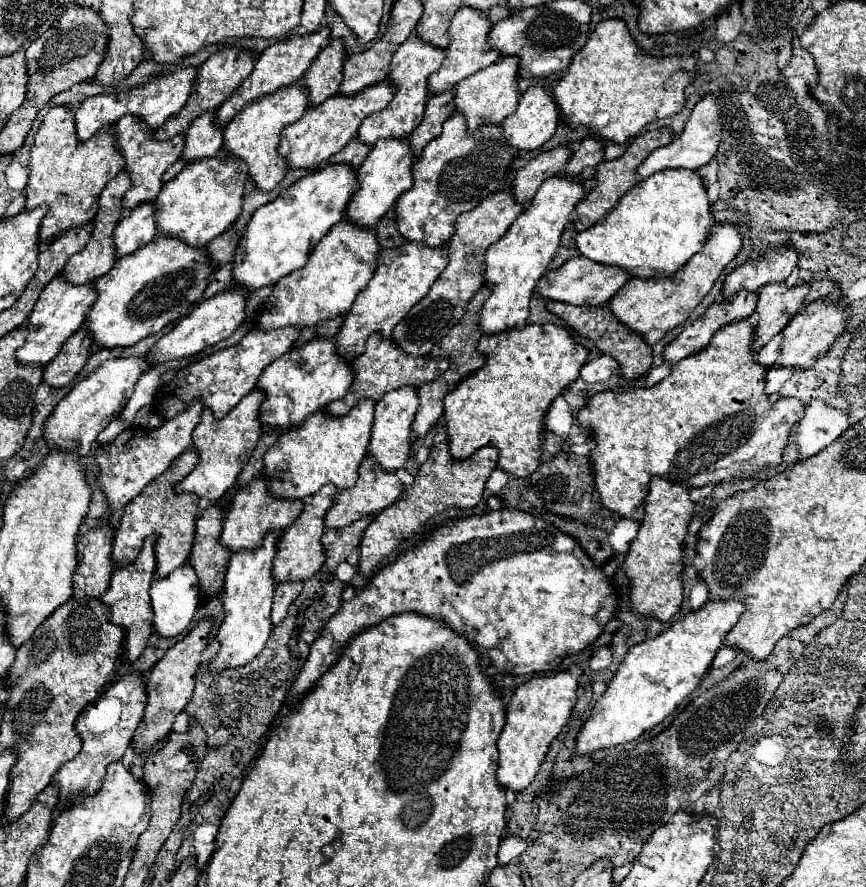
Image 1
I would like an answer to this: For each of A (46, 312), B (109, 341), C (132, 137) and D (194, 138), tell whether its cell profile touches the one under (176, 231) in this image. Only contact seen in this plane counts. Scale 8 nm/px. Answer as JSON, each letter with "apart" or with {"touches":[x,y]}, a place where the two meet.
{"A":"apart","B":{"touches":[182,241]},"C":{"touches":[159,192]},"D":{"touches":[205,158]}}

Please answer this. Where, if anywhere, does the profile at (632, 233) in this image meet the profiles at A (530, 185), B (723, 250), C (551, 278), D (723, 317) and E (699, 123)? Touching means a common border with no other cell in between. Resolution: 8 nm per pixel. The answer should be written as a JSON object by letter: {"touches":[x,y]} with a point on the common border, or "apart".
{"A":"apart","B":{"touches":[681,267]},"C":{"touches":[606,265]},"D":"apart","E":{"touches":[667,169]}}

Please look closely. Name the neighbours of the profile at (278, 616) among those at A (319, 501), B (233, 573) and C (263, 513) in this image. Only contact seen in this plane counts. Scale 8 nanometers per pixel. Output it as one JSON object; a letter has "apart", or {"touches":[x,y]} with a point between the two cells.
{"A":{"touches":[289,581]},"B":{"touches":[271,606]},"C":"apart"}

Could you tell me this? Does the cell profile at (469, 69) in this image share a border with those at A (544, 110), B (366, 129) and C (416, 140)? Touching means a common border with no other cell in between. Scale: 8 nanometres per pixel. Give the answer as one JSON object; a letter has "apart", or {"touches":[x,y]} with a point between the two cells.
{"A":"apart","B":{"touches":[434,72]},"C":{"touches":[441,92]}}

